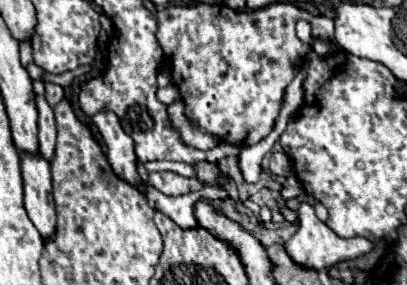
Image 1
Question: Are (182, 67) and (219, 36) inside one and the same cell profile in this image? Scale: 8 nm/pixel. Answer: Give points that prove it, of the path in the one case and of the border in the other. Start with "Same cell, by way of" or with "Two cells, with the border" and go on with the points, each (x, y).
Same cell, by way of (179, 54), (194, 58)

